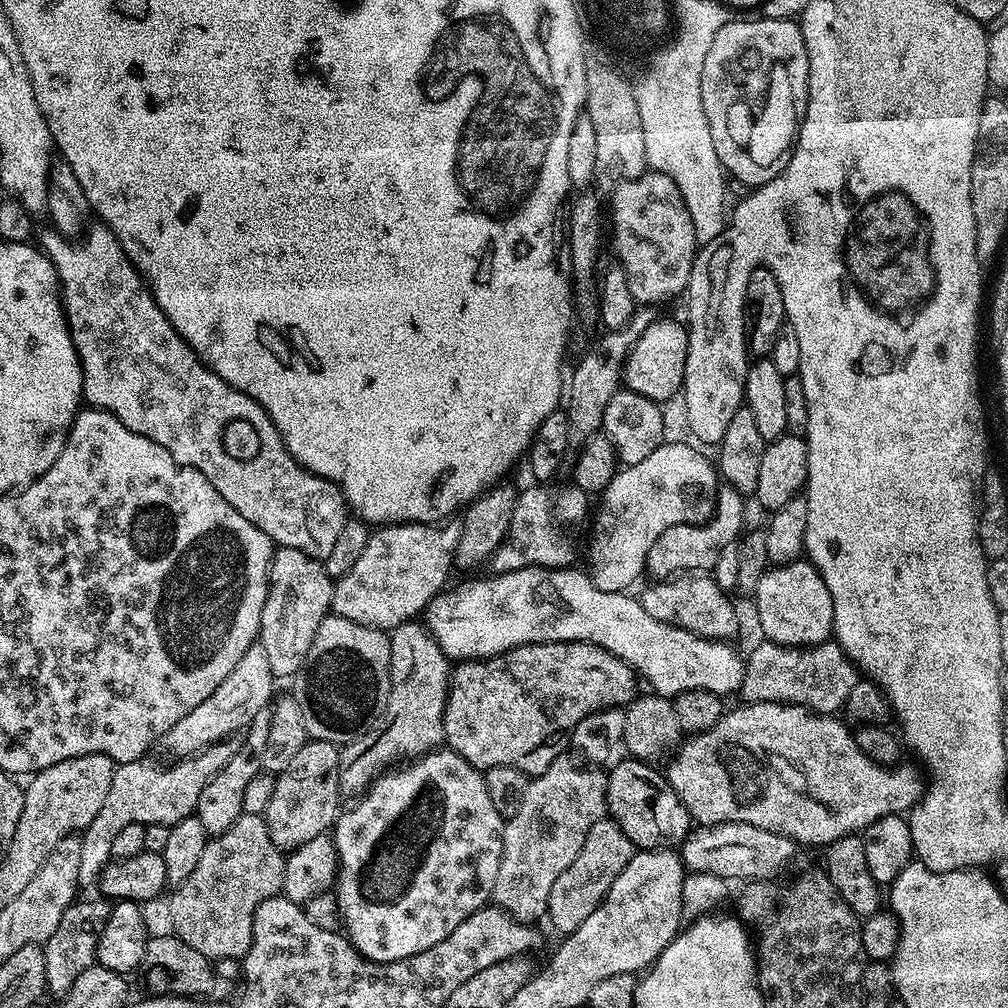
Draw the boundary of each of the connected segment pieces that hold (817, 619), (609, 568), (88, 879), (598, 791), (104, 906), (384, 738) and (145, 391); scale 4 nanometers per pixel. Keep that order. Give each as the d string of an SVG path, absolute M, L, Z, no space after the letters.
M807 559L769 567L758 582L754 599L765 641L786 644L790 648L806 648L822 644L833 635L834 602L830 598L830 590L826 590L826 582L820 577L820 572Z
M665 441L655 448L646 459L617 471L614 479L599 495L600 504L594 510L590 524L590 548L588 573L600 590L607 592L627 591L647 567L647 558L654 542L670 526L704 524L711 519L719 495L720 476L715 466L694 447L682 442Z
M239 735L228 736L211 744L202 752L187 758L177 759L169 768L155 764L152 758L141 758L134 762L126 762L117 767L114 778L110 782L110 790L106 794L106 802L102 802L102 810L88 828L83 829L80 836L80 862L78 878L80 888L86 890L97 883L101 869L112 856L112 843L118 830L131 824L166 824L174 825L182 818L193 815L198 806L198 798L206 782L238 754Z
M559 756L548 769L529 779L518 812L506 820L502 862L498 878L494 878L492 900L513 920L536 922L532 920L547 913L554 878L578 858L590 826L605 819L607 775L596 766L579 768L570 756Z
M77 898L62 914L62 922L58 922L58 930L50 934L42 947L46 958L46 974L48 978L47 991L67 994L70 986L78 979L78 974L92 964L97 963L96 947L98 938L102 934L102 926L106 926L106 918L110 918L113 901L108 898L95 898L96 900L83 900Z
M409 622L391 629L388 641L390 642L390 694L384 712L373 728L368 728L361 736L347 741L340 748L338 778L340 779L340 791L345 797L359 797L365 790L371 788L375 781L385 775L386 770L401 762L415 761L417 758L439 749L445 743L444 710L448 705L450 687L448 657L440 649L434 637L430 635L427 627L420 622Z
M89 227L79 242L65 238L55 230L47 231L41 234L38 244L55 264L60 279L64 316L80 359L83 399L93 408L113 412L127 428L170 450L178 463L189 464L206 474L218 494L222 494L246 522L258 526L258 530L268 535L273 545L302 550L317 558L330 554L346 519L342 489L301 466L288 453L284 437L263 406L218 378L216 372L196 357L188 343L176 333L164 311L156 305L151 288L130 263L119 238L109 228Z

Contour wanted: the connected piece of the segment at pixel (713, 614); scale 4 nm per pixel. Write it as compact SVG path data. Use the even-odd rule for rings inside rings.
M684 574L679 578L668 578L639 593L638 599L646 614L658 618L658 622L676 624L708 640L731 641L740 628L740 616L728 601L729 593L708 574Z

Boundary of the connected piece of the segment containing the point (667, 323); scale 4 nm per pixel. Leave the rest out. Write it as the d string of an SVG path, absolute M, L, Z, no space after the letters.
M653 319L646 330L634 342L624 364L623 383L632 391L655 400L665 402L671 396L679 397L686 374L686 354L688 353L688 329L676 320Z

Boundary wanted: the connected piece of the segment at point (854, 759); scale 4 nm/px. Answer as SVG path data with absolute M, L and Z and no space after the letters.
M761 700L759 702L744 702L741 705L741 708L736 708L733 712L732 709L725 711L724 717L710 730L695 733L691 738L685 739L679 751L671 757L671 760L673 759L672 765L666 768L668 781L672 783L678 796L682 798L693 821L699 822L701 825L722 824L727 820L734 820L746 822L750 826L758 826L762 830L776 832L779 836L788 837L797 845L821 844L821 846L827 846L843 836L863 833L864 829L869 828L875 820L882 816L907 813L926 791L926 784L922 776L920 780L919 774L907 762L901 763L899 766L875 764L858 746L855 735L850 731L850 728L848 732L847 726L849 727L849 725L843 719L841 719L842 721L836 720L840 718L835 715L817 714L807 708L801 708L795 702L778 704L774 700Z

